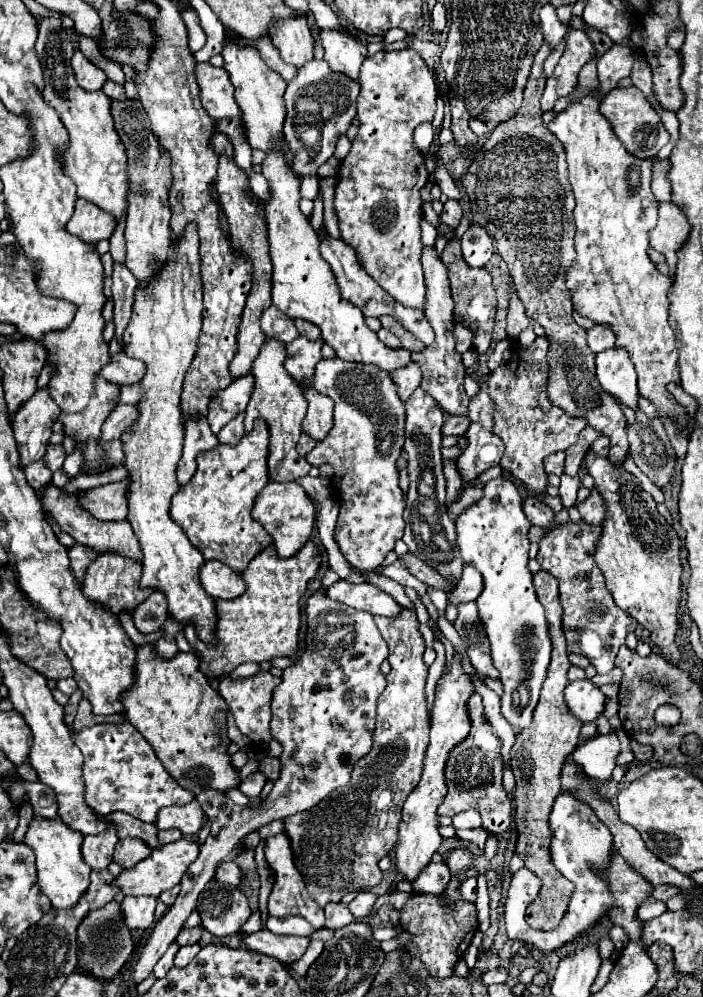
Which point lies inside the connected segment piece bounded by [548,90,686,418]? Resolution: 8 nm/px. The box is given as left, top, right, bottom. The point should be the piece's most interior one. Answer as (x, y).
(612, 280)

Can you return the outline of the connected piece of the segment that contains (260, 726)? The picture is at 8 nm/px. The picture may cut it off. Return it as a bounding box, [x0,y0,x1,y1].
[220,670,282,750]

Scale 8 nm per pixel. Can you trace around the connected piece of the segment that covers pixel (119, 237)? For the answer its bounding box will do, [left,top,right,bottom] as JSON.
[110,216,126,262]

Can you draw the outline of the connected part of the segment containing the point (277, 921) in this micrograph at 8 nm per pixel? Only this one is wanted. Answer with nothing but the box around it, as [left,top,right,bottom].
[266,916,316,936]

